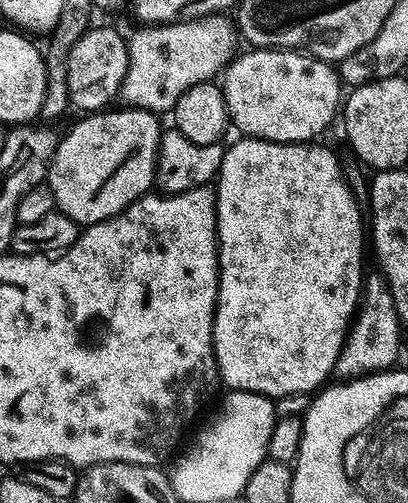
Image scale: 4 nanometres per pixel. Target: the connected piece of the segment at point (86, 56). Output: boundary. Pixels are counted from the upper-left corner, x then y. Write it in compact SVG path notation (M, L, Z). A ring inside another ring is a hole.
M88 27L87 33L73 46L67 59L69 101L87 114L102 109L106 100L120 95L127 73L127 40L115 28Z

